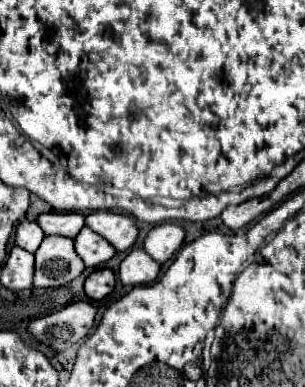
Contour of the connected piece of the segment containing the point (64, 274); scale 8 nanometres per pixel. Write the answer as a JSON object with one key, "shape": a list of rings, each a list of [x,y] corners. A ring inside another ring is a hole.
{"shape":[[[49,235],[35,251],[35,287],[63,287],[77,279],[85,265],[73,249],[75,239]]]}

